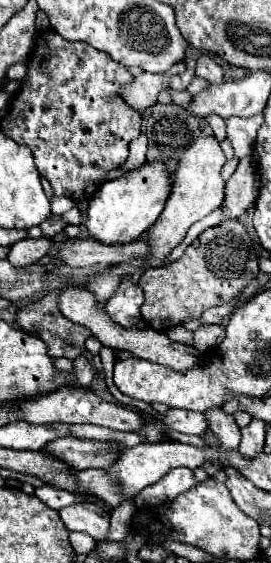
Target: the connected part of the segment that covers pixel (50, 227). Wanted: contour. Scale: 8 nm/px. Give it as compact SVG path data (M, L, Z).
M47 218L47 220L41 224L41 230L43 230L43 234L45 234L47 238L53 238L55 234L63 232L65 226L67 226L67 224L61 222L61 220L49 220L49 218Z

